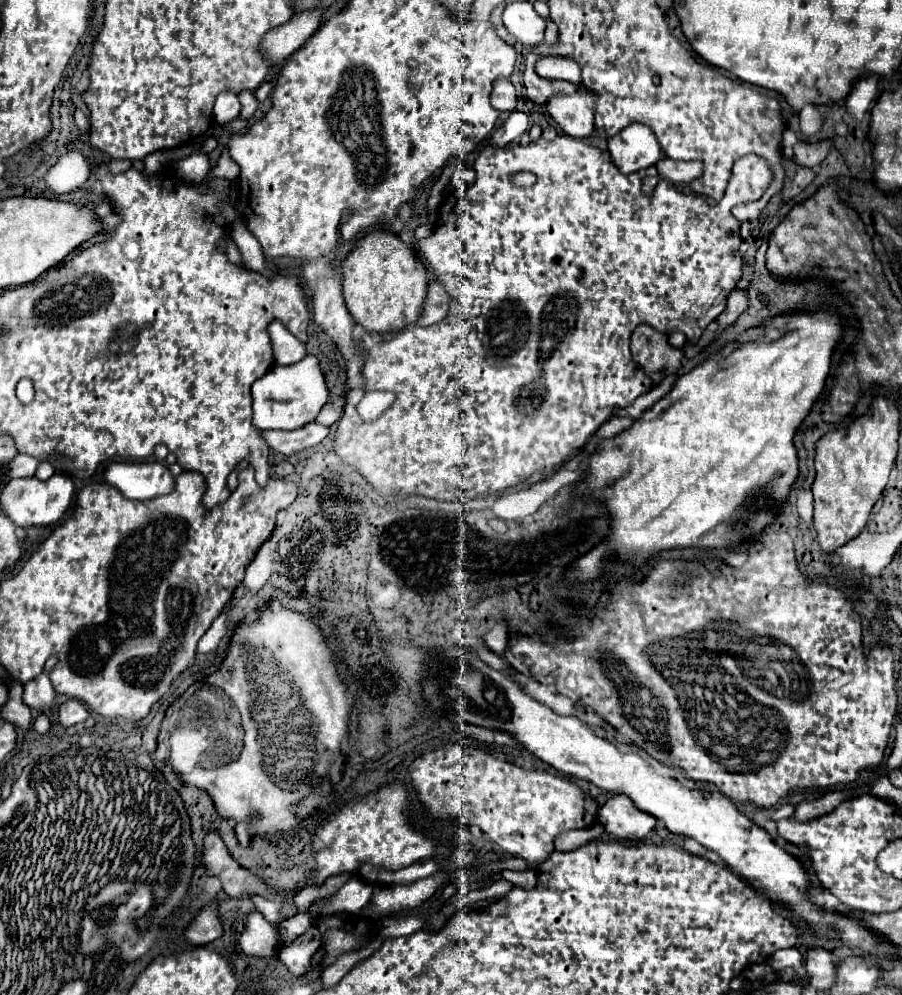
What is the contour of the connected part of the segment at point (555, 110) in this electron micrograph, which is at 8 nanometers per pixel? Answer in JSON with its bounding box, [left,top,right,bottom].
[546,93,596,139]

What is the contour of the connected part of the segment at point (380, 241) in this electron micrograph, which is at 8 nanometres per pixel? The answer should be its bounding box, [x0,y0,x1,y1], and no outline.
[342,229,426,333]

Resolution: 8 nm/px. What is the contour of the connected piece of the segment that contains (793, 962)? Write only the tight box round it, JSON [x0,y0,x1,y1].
[769,948,803,972]

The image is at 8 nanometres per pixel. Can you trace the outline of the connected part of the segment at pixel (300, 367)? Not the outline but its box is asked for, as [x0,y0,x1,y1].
[252,355,328,429]

